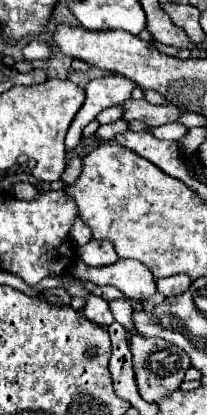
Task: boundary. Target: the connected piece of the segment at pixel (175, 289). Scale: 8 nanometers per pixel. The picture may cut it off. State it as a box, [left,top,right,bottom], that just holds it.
[157,274,191,298]

